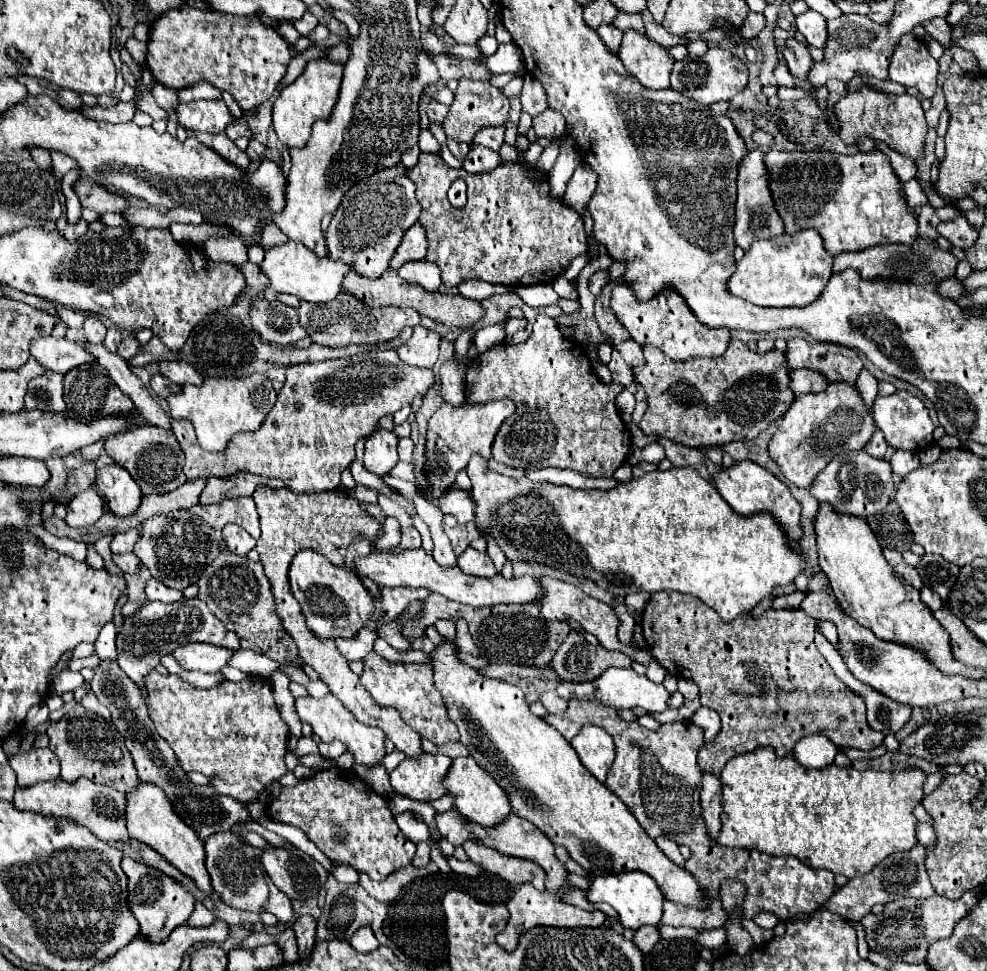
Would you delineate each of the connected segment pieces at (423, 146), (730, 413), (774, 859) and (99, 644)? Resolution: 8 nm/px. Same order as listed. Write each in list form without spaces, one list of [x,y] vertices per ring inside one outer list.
[[[429,129],[421,130],[418,145],[421,152],[439,154],[440,144]]]
[[[731,340],[723,356],[675,362],[659,348],[643,348],[645,366],[633,368],[635,380],[647,394],[647,412],[639,424],[645,434],[657,434],[691,448],[723,446],[733,440],[753,440],[773,420],[781,418],[795,400],[789,390],[785,352],[757,354],[743,342]]]
[[[569,700],[569,708],[565,712],[545,714],[543,720],[557,728],[567,742],[571,742],[585,724],[595,724],[609,732],[615,742],[615,760],[611,772],[607,774],[605,786],[627,804],[641,828],[651,838],[667,836],[673,842],[691,848],[687,870],[699,880],[701,888],[705,888],[705,894],[711,898],[711,906],[697,910],[665,900],[661,924],[689,926],[695,930],[723,928],[729,920],[719,900],[719,886],[725,878],[737,878],[747,886],[743,918],[749,920],[759,912],[771,912],[779,918],[779,922],[787,922],[795,914],[811,914],[819,910],[829,896],[833,896],[835,882],[829,870],[813,870],[789,856],[771,856],[759,850],[723,848],[709,840],[699,806],[703,774],[697,768],[697,752],[703,746],[703,732],[691,722],[663,724],[657,732],[653,732],[637,722],[621,720],[615,708],[589,700]]]
[[[109,622],[103,626],[97,642],[95,642],[95,648],[97,648],[97,656],[101,660],[109,660],[109,662],[115,662],[117,660],[117,646],[115,646],[115,624]]]

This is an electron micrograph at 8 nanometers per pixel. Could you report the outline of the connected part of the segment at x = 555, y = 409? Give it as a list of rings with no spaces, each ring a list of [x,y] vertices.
[[[545,314],[537,316],[533,326],[533,334],[523,344],[501,342],[487,352],[473,358],[473,366],[469,362],[465,372],[465,402],[467,404],[483,404],[489,400],[509,398],[515,402],[515,412],[501,424],[495,442],[493,442],[493,458],[511,468],[519,470],[539,470],[539,468],[569,468],[589,476],[613,476],[613,472],[627,462],[631,456],[631,432],[623,424],[615,396],[623,390],[623,386],[611,382],[603,384],[593,372],[591,360],[581,344],[573,344],[563,338],[557,322]]]

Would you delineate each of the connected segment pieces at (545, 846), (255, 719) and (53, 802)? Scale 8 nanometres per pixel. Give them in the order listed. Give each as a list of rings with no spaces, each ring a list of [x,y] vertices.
[[[509,814],[509,816],[507,816],[499,826],[495,826],[495,828],[483,828],[483,826],[479,826],[479,824],[473,824],[471,828],[473,828],[473,832],[477,834],[477,838],[479,838],[485,846],[495,848],[495,850],[501,852],[501,854],[517,856],[517,858],[523,858],[523,860],[533,860],[535,864],[539,864],[539,866],[545,870],[545,874],[547,874],[547,890],[549,890],[549,892],[565,892],[565,894],[561,896],[563,902],[573,904],[573,906],[579,906],[579,908],[585,908],[585,910],[591,906],[591,902],[589,902],[587,896],[585,896],[585,890],[581,890],[581,888],[577,888],[577,886],[571,886],[571,884],[567,882],[569,872],[567,872],[565,864],[557,860],[553,842],[551,842],[535,824],[529,824],[529,820],[525,820],[525,818],[517,816],[517,814],[513,814],[513,816]]]
[[[153,670],[145,678],[145,690],[149,702],[149,714],[161,738],[169,742],[177,754],[179,764],[187,772],[201,772],[211,778],[211,786],[239,802],[253,802],[275,780],[279,780],[287,768],[283,756],[287,752],[289,726],[283,722],[279,706],[275,704],[269,678],[247,676],[241,682],[223,680],[211,690],[195,688],[175,674],[159,674]]]
[[[61,778],[49,780],[49,782],[39,782],[29,788],[17,788],[13,804],[21,810],[31,810],[37,814],[49,814],[55,818],[69,818],[75,820],[77,824],[89,828],[99,840],[103,842],[125,842],[129,844],[129,834],[125,828],[125,804],[127,796],[105,786],[105,784],[95,784],[87,778],[79,778],[75,782],[65,782]]]

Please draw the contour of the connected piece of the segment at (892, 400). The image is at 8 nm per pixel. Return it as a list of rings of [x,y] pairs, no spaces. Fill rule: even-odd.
[[[897,390],[891,396],[877,396],[873,404],[873,420],[885,434],[885,440],[899,450],[923,450],[933,442],[933,422],[925,404],[905,390]]]

